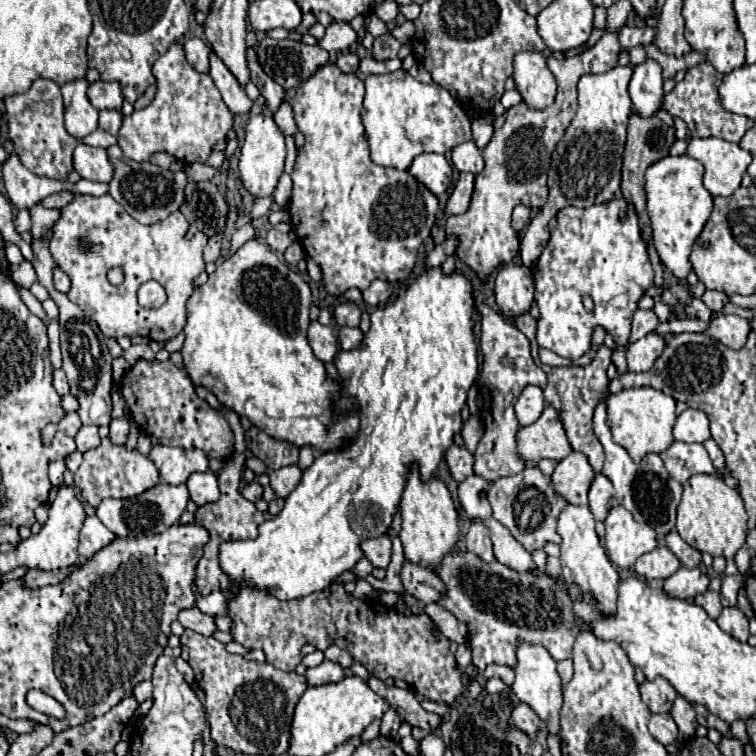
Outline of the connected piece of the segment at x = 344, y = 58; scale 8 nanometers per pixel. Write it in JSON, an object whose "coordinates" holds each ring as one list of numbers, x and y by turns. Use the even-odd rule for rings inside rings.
{"coordinates":[[348,52,348,54,342,54,338,60,336,60,336,64,338,64,338,68,342,70,342,72,356,72,358,70,358,56,356,54,352,54,352,52]]}

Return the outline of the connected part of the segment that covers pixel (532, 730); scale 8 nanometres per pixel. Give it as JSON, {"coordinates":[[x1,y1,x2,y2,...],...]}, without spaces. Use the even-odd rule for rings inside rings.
{"coordinates":[[518,704,516,708,512,708,512,722,530,738,536,738,540,732,540,718,526,704]]}

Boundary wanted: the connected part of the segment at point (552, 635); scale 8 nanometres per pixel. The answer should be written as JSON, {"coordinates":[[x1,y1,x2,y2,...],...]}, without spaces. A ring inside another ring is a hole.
{"coordinates":[[448,552,442,562,434,568,434,574,444,582,446,590,442,592,442,598,436,602,444,610,452,612,460,622,466,624,468,628,468,646,472,650,472,664,484,672,488,664,502,664,516,668,516,650,518,642,528,642,534,646,544,646,550,656,560,662,560,660,570,660,572,658,572,646,576,642,576,636,580,634,580,618,572,610,572,598,568,596,570,584,566,584,562,578,548,576,546,572,542,574,532,574,532,572,516,572,498,560,492,562,482,562,480,556,474,552]]}

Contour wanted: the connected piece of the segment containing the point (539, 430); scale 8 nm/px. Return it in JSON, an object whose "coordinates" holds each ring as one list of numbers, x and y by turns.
{"coordinates":[[546,406,542,416,530,424,520,428,518,436,518,448,520,456,524,460,542,460,542,458,552,458,552,460,562,460,572,452,572,446,566,438,560,412,554,406]]}

